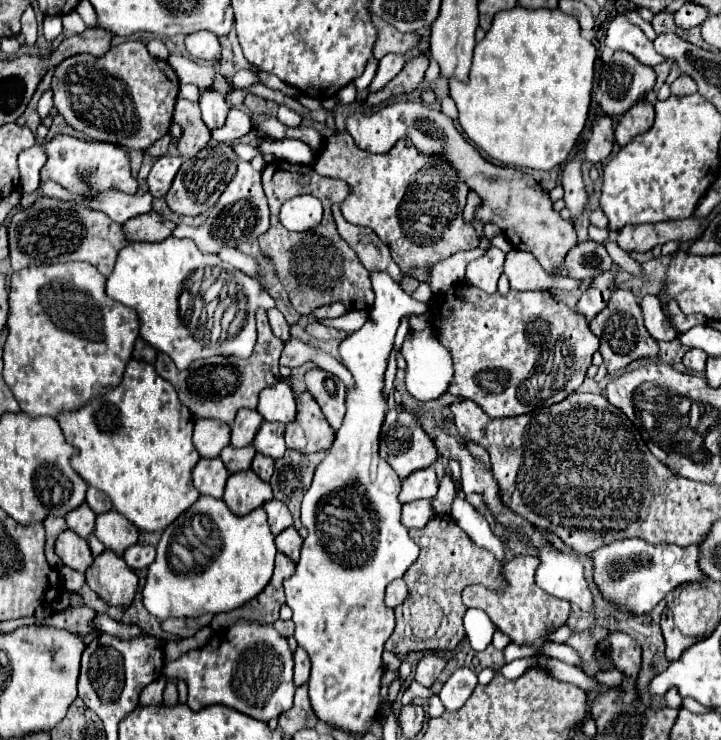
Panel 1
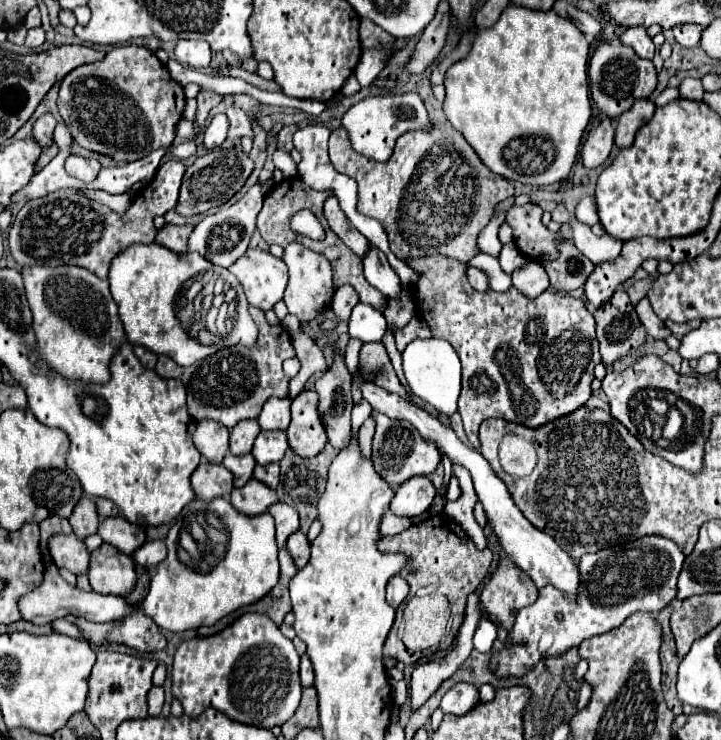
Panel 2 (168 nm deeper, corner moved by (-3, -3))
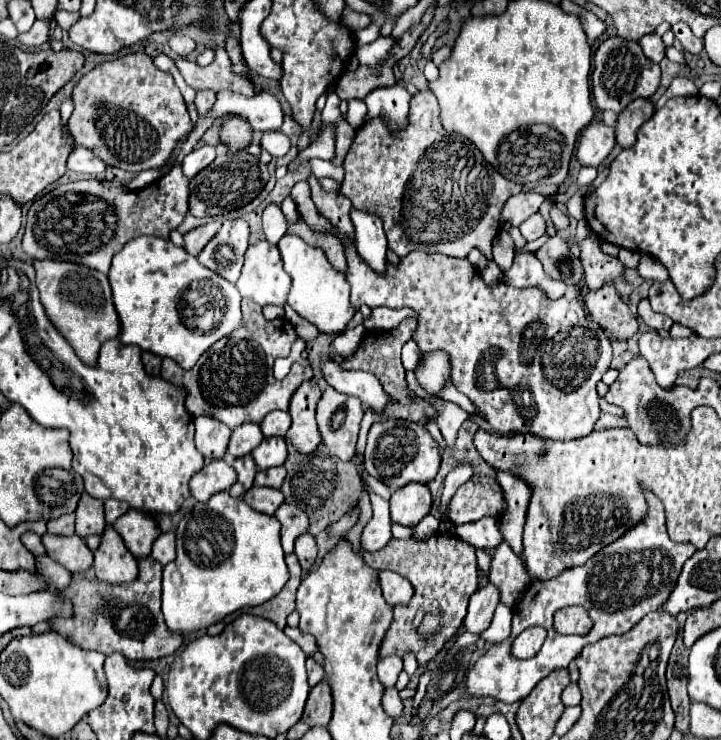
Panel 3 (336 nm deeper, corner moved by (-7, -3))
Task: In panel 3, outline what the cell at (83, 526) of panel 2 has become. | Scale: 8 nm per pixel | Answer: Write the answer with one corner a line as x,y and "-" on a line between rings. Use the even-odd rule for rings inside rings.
87,493
81,495
79,499
79,507
75,511
77,521
75,521
75,529
79,537
87,537
87,535
101,535
105,529
105,515
103,515
103,501
95,499

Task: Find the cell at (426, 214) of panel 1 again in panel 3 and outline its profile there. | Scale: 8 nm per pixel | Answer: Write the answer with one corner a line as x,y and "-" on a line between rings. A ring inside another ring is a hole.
427,91
413,95
407,129
393,133
383,119
367,121
357,131
355,141
343,161
343,169
345,183
341,193
351,199
353,207
377,213
381,217
389,249
393,249
399,257
405,257
415,249
443,253
447,257
467,257
471,249
479,249
487,259
491,259
491,243
499,233
501,209
511,195
521,193
521,187
499,175
467,137
443,129
437,99

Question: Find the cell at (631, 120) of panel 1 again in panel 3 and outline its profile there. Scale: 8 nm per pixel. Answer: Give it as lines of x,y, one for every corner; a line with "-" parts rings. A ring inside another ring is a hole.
633,99
617,119
617,129
615,129
617,145
621,145
623,149
633,147
637,129
647,119
651,119
653,113
655,113
655,107
653,107
653,103
649,99

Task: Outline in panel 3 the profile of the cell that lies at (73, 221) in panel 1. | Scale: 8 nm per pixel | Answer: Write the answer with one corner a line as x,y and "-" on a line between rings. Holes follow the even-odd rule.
173,167
165,177
151,183
139,191
127,191
119,181
75,181
65,183
43,195
35,201
27,215
27,229
23,237
23,249
33,259
59,259
59,261
73,261
107,273
111,267
113,255
133,237
153,235
161,239
169,239
171,231
177,229
189,211
189,179
183,177
181,167

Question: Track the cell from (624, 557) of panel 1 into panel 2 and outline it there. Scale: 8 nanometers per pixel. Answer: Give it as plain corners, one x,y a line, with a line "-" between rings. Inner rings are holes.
643,537
643,539
631,541
627,545
609,547
609,549
601,549
597,553
591,553
591,555
583,555
579,559
579,565
577,565
579,573
581,573
579,601
569,603
567,599
563,599
563,593
557,591
555,587
543,587
539,591
539,599
533,605
523,607
517,613
515,627
509,633
509,639
513,641
513,647
505,647
499,655
495,655
491,659
491,667
495,669
495,673
499,677
523,675
541,657
561,655
567,649
583,643
589,637
595,637
595,635
601,635
601,633
607,633
615,627
619,627
633,613
639,613
639,611
657,613
657,611
661,611
663,607
669,605
669,601
673,601
677,597
677,577
679,577
679,571
683,567
683,559
685,559
685,555
681,553
681,549
665,537
-
557,611
563,613
563,621
555,619

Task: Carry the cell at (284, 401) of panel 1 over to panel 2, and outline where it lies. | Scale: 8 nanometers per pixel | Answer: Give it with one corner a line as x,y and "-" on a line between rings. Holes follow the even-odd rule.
269,399
263,405
261,415
257,417
261,429
265,429
265,431
283,429
285,431
289,427
289,421
291,421
289,405
291,405
291,399

